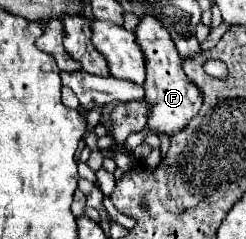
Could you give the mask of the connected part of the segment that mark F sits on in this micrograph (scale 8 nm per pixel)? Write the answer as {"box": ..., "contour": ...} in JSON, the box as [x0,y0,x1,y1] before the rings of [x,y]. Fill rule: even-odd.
{"box":[124,17,202,149],"contour":[[[146,17],[140,19],[140,25],[136,27],[136,37],[138,43],[142,43],[142,51],[146,51],[146,81],[144,81],[144,91],[146,97],[144,101],[148,103],[148,123],[142,131],[132,133],[126,143],[124,149],[134,149],[138,145],[144,143],[144,139],[148,135],[176,135],[178,131],[182,131],[202,109],[202,91],[190,83],[188,75],[182,69],[182,57],[178,55],[174,41],[170,39],[170,33],[158,23],[158,19],[154,17]]]}

